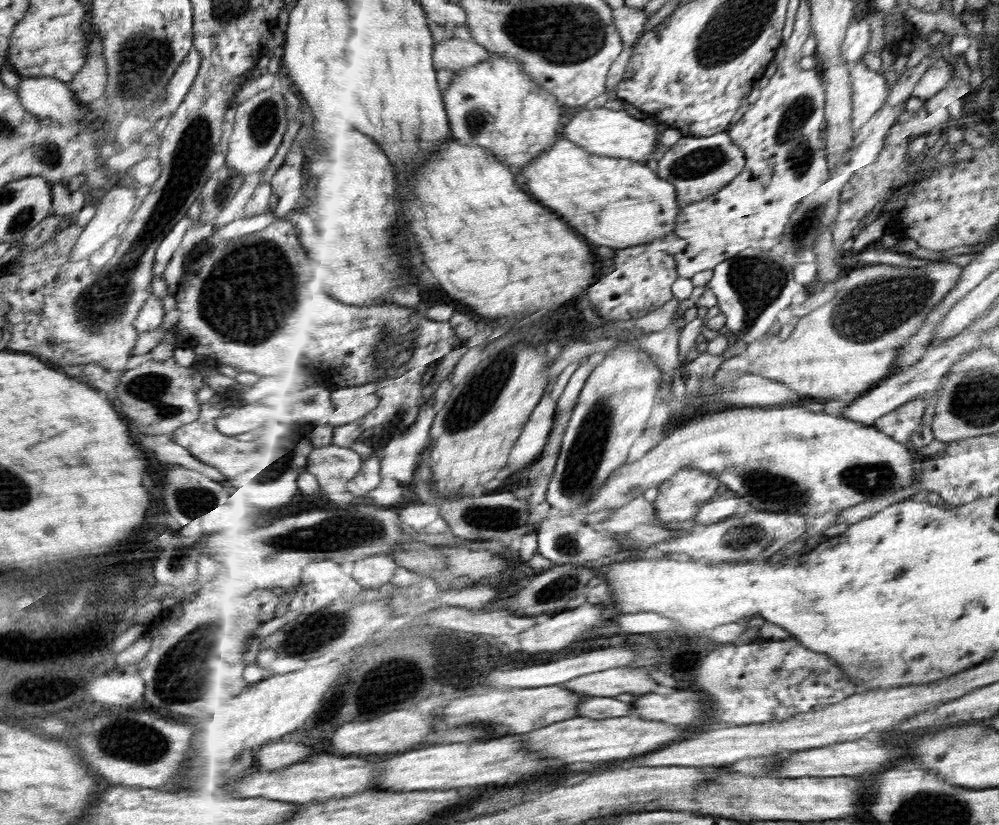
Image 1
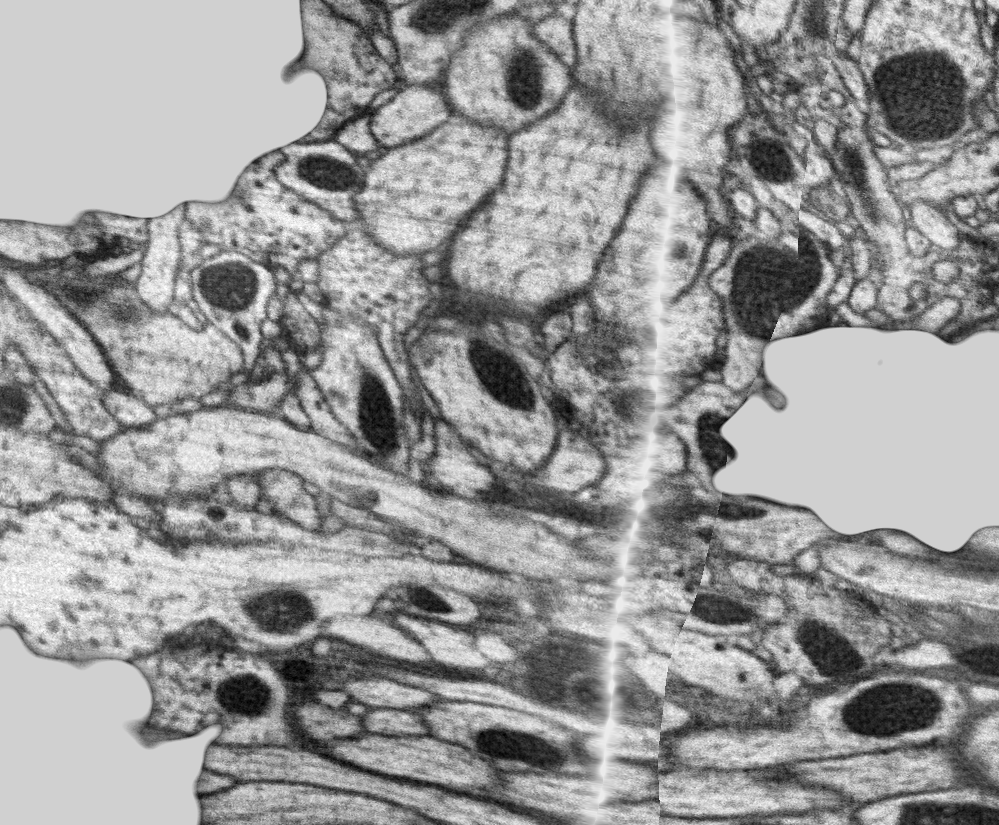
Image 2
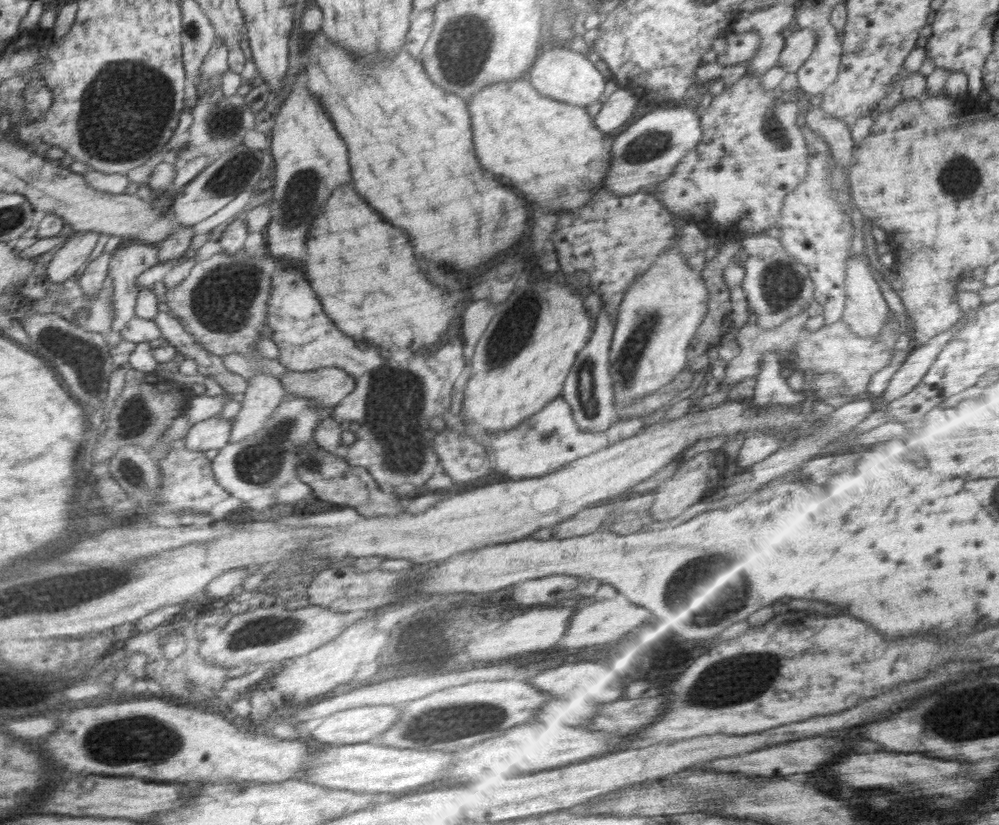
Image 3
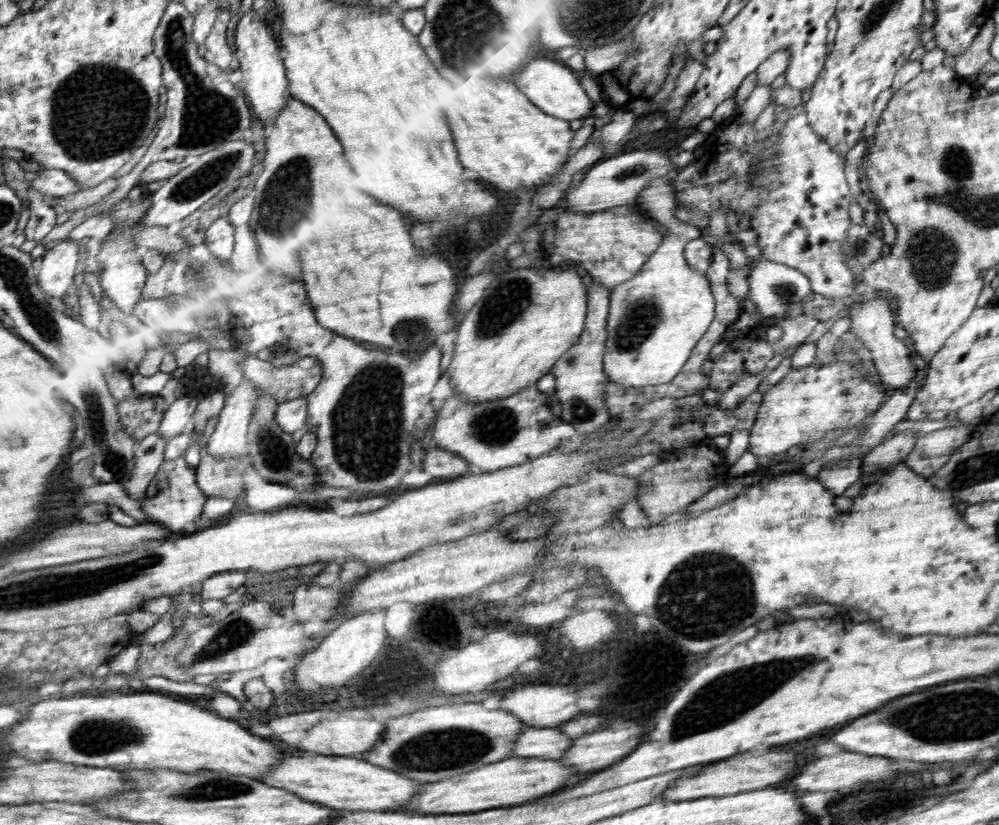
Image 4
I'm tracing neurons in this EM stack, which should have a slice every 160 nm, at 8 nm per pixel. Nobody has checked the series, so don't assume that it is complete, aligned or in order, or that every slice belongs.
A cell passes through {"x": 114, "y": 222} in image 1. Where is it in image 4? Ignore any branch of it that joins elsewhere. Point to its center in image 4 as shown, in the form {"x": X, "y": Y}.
{"x": 60, "y": 260}

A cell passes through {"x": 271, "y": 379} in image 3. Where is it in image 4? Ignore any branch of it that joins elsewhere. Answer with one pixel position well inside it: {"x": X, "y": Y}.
{"x": 228, "y": 440}

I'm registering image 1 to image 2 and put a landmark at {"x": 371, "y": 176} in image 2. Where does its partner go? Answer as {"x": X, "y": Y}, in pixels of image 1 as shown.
{"x": 642, "y": 174}

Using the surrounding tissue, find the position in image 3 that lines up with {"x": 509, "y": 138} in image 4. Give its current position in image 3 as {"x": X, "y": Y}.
{"x": 519, "y": 128}

